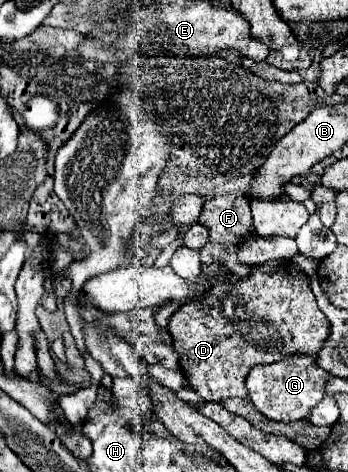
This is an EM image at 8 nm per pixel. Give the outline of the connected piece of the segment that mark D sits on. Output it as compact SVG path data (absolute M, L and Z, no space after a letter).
M267 261L251 269L249 279L227 281L211 289L211 297L203 305L183 305L179 313L169 319L169 333L173 347L179 353L181 371L187 377L191 389L205 401L221 401L223 397L245 397L245 377L253 365L273 363L291 353L317 355L323 347L331 327L327 317L317 307L315 295L309 287L309 277L299 273L291 261Z

